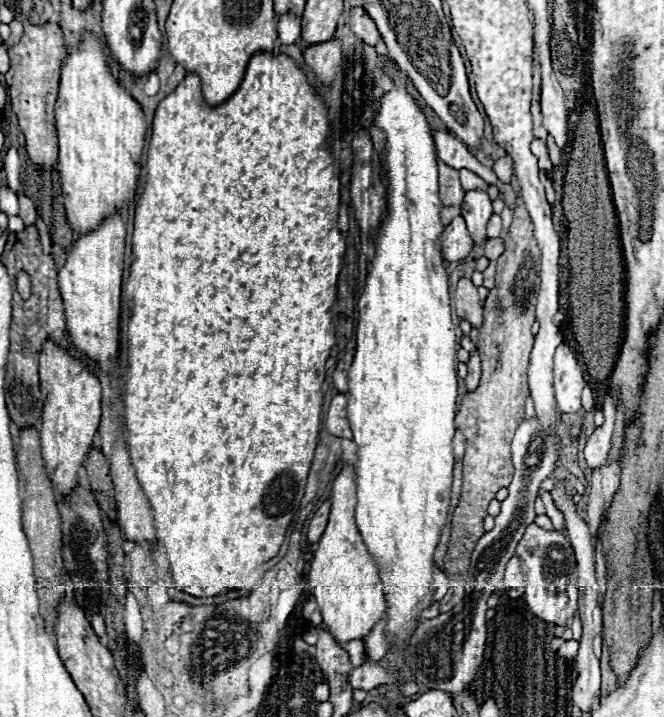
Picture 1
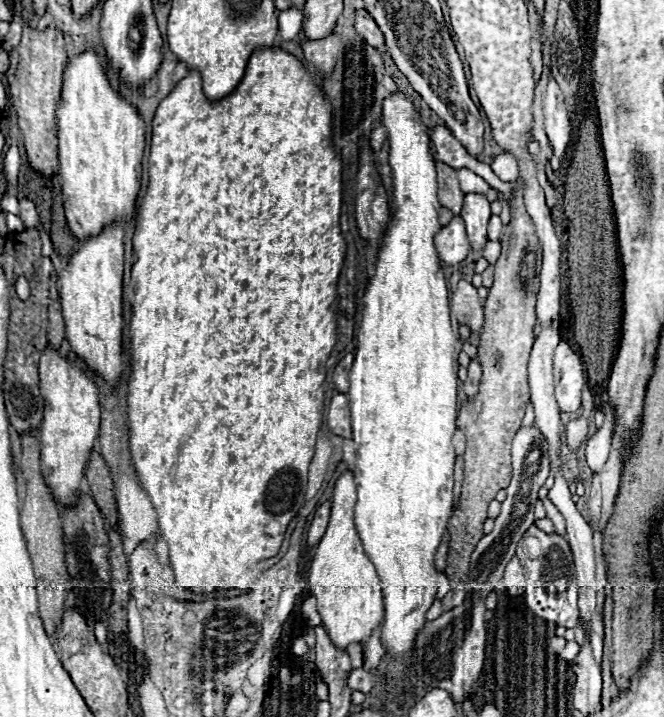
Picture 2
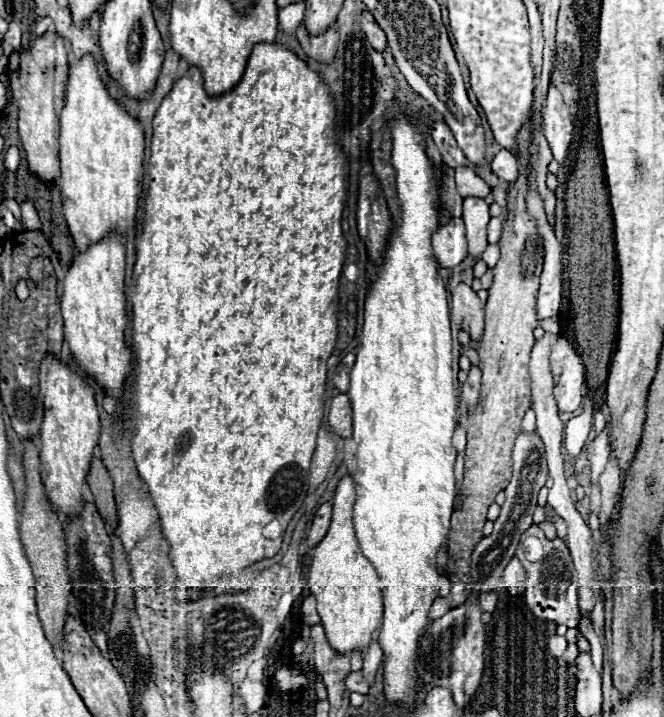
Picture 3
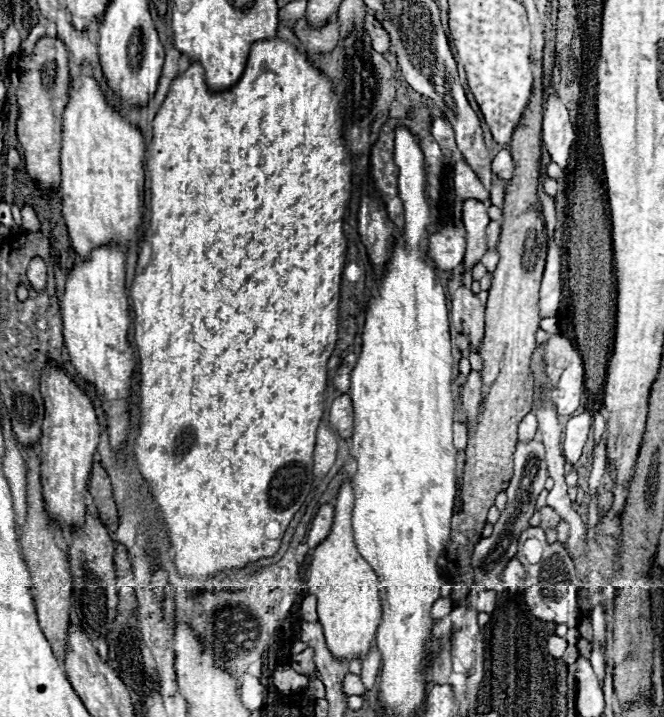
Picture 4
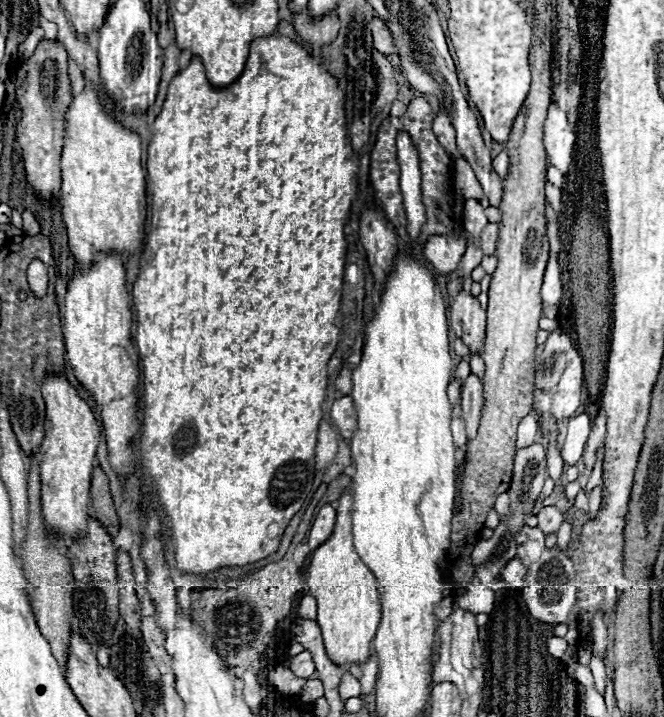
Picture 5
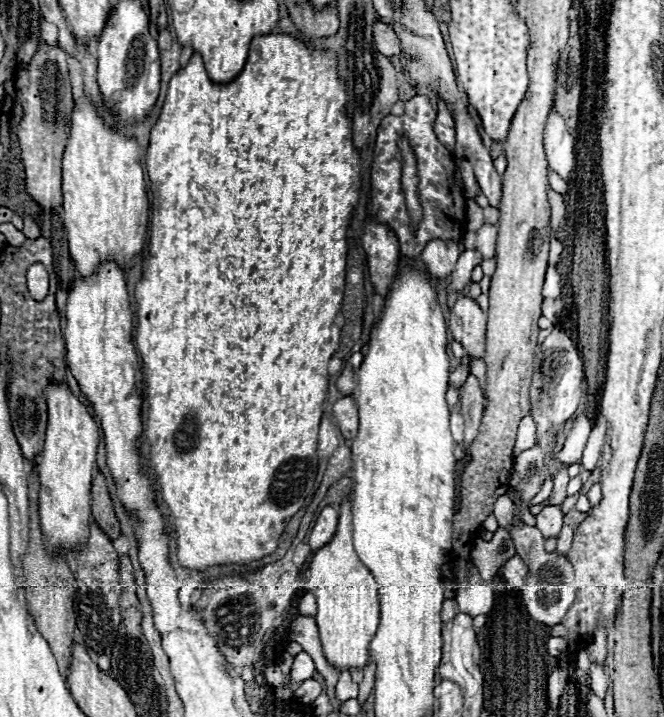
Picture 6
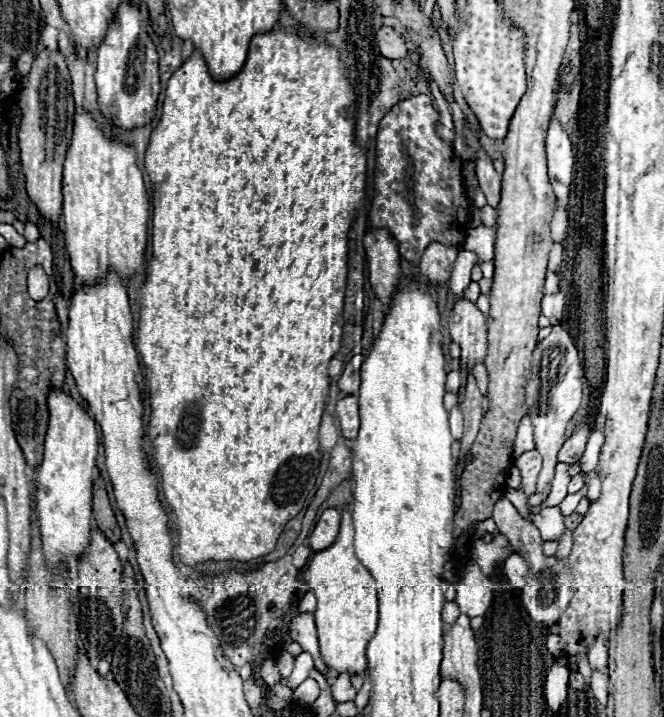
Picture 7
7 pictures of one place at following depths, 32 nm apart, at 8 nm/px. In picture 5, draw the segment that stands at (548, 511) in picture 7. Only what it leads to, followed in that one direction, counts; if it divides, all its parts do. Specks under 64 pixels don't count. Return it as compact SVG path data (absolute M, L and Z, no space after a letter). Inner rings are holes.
M544 506L538 512L538 528L544 530L545 535L556 532L556 528L560 528L562 522L564 522L564 518L562 518L562 514L558 510L554 510L554 506Z

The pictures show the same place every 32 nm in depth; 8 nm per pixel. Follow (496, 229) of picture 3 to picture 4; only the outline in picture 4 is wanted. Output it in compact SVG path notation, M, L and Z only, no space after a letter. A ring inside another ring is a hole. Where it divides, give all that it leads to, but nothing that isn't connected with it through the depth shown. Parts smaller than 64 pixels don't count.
M492 220L486 228L486 246L492 248L498 244L498 238L500 238L500 222L498 220Z

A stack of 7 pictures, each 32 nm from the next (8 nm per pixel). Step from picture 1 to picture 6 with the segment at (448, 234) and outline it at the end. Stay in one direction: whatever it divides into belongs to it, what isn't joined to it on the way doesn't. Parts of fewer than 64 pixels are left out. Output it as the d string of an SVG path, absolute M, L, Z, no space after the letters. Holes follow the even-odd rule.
M434 238L422 252L422 266L432 278L446 278L454 270L460 254L464 252L462 240Z

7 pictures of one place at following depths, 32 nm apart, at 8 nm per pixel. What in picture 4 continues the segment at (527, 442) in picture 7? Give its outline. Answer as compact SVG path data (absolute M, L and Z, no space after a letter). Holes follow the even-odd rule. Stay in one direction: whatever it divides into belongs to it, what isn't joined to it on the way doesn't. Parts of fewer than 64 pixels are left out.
M528 412L522 420L522 424L518 427L518 436L520 440L530 440L536 436L536 414L534 412Z

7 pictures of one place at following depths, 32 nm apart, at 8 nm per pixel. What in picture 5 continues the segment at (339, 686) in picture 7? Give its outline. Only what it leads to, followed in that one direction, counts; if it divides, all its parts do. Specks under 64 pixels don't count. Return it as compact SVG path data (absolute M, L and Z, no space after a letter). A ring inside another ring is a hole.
M346 672L340 680L340 696L346 700L346 698L352 698L352 696L360 696L360 692L362 692L360 680L356 680L350 672Z

